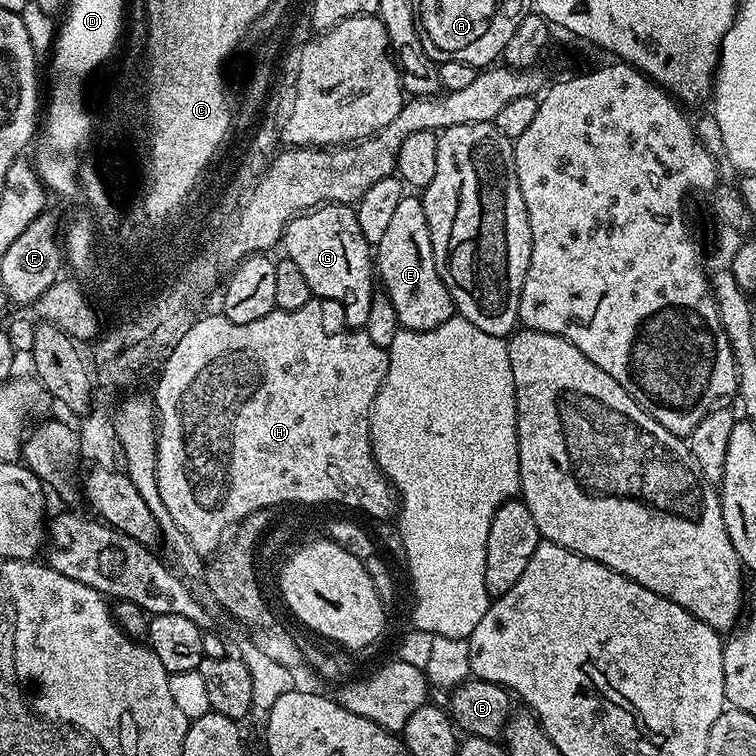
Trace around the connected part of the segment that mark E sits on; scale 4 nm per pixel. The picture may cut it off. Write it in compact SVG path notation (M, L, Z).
M405 194L394 210L386 234L374 248L374 268L378 280L388 291L388 300L396 311L397 325L415 332L434 330L454 315L452 296L446 290L434 262L430 246L430 226L426 226L424 201L419 195Z

